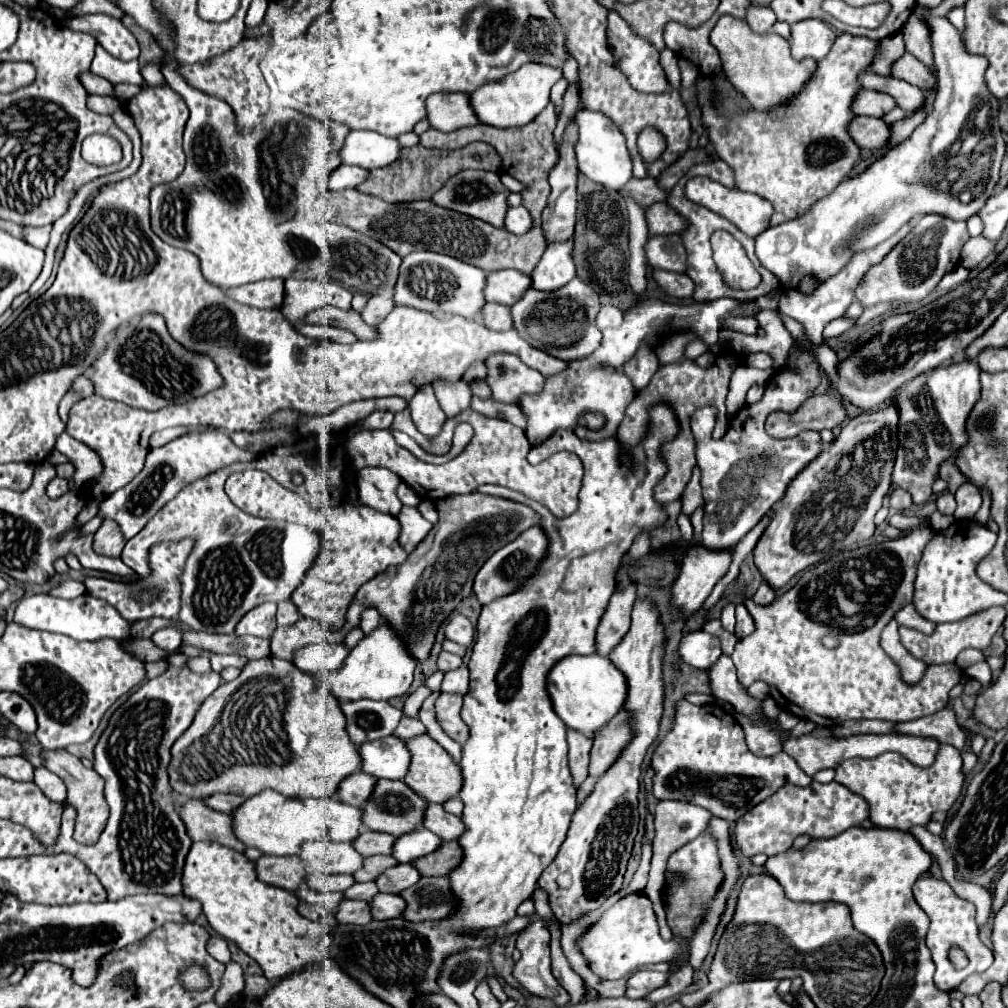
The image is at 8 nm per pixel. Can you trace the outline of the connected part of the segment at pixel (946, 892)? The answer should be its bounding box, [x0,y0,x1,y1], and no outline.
[913,878,994,991]

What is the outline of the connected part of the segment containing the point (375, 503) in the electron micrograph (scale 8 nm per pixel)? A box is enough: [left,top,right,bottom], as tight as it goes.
[358,467,402,515]

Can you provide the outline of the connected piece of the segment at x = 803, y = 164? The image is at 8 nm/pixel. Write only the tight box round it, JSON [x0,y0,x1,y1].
[696,35,878,225]

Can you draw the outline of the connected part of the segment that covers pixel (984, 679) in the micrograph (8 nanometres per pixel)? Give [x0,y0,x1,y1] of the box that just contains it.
[962,661,992,685]

